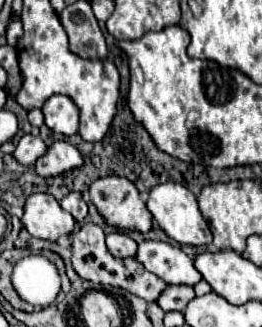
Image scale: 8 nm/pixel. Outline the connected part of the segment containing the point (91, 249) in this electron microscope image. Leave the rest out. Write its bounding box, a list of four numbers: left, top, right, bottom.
[71,223,167,301]

